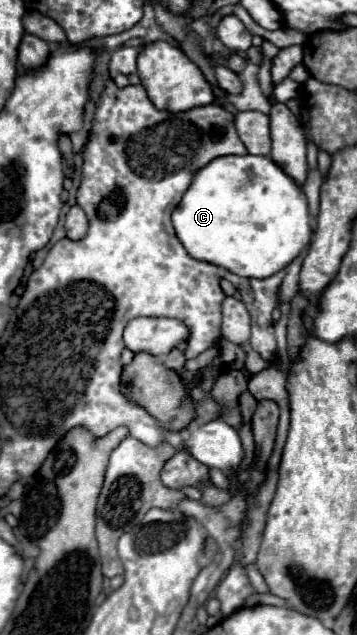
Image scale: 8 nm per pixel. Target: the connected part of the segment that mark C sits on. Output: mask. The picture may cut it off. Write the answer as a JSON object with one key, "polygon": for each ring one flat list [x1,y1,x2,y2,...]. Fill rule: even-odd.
{"polygon":[[221,156,203,166,173,210,175,232,185,250,237,276,267,278,291,264,311,242,305,192,269,156]]}

